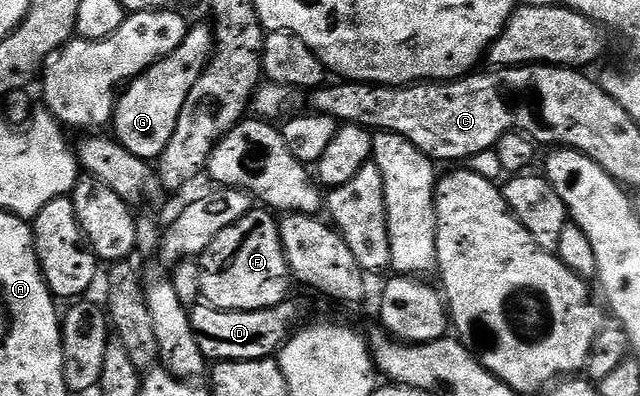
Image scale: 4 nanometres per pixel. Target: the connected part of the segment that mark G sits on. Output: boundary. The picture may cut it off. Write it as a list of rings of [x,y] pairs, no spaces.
[[[191,24],[186,30],[184,43],[180,43],[172,55],[156,62],[146,73],[129,82],[117,98],[112,122],[113,136],[141,161],[157,162],[168,147],[173,131],[176,130],[177,119],[188,101],[189,92],[196,86],[214,56],[215,30],[207,25]]]

